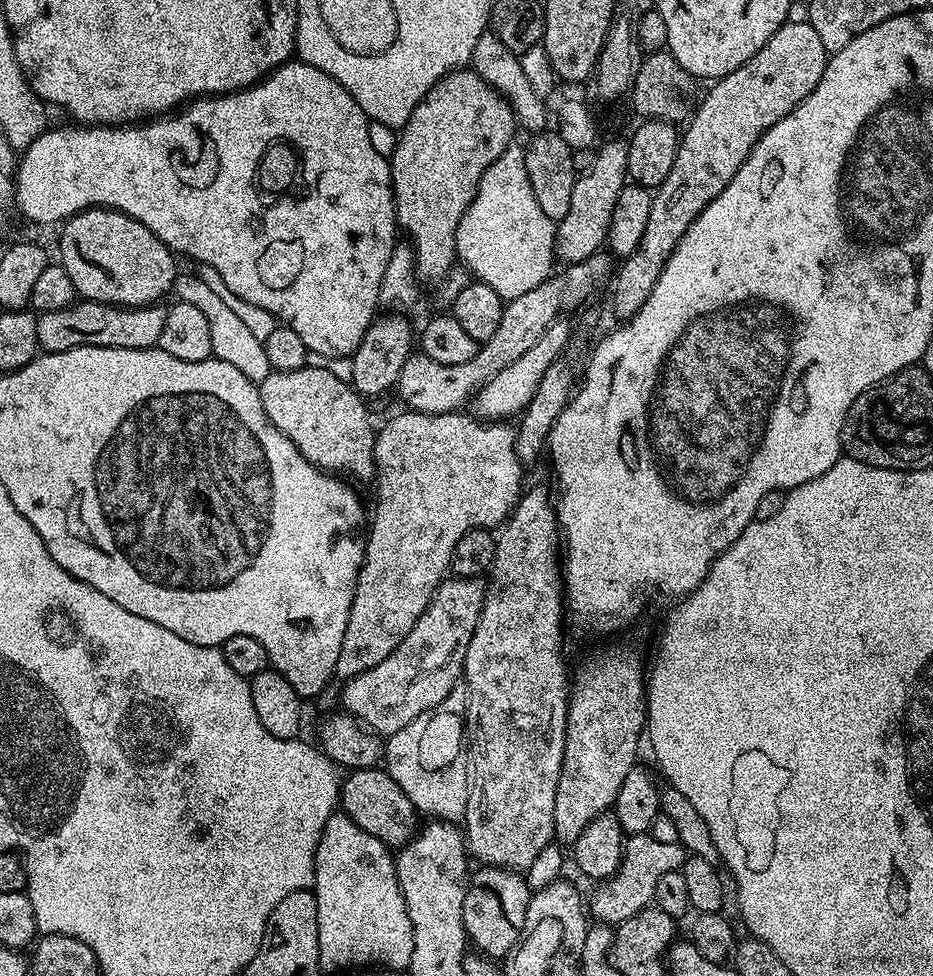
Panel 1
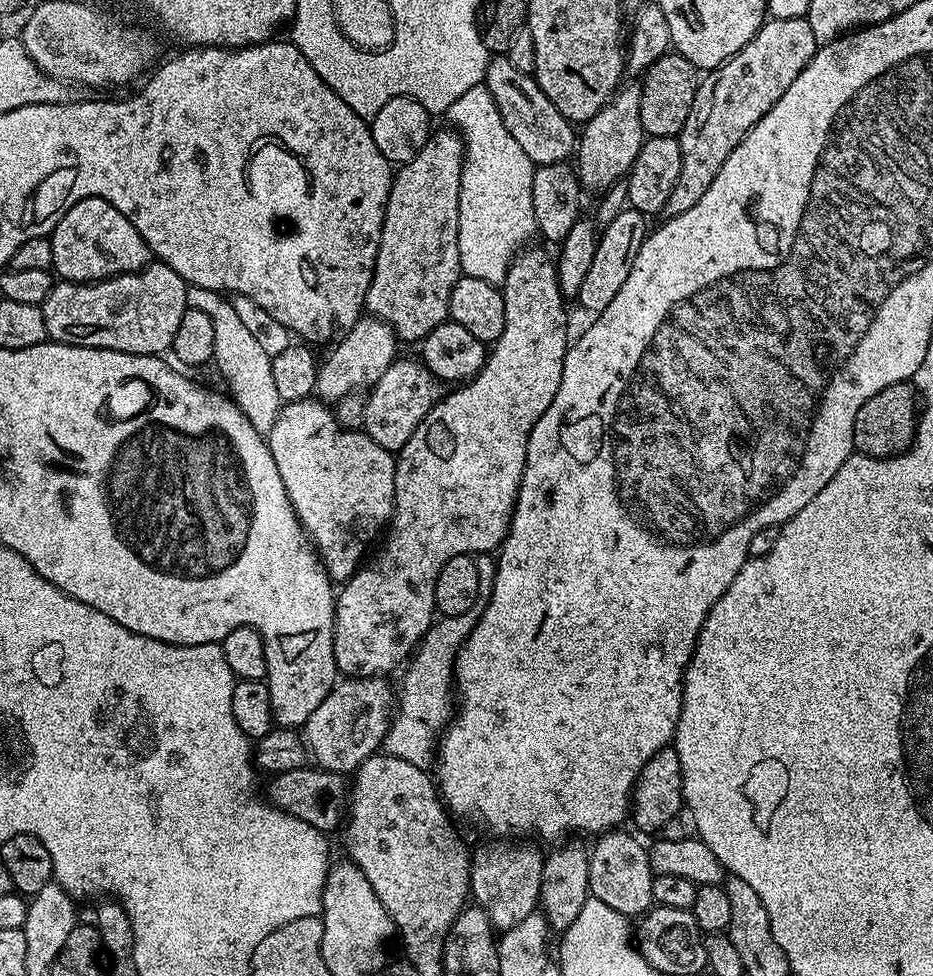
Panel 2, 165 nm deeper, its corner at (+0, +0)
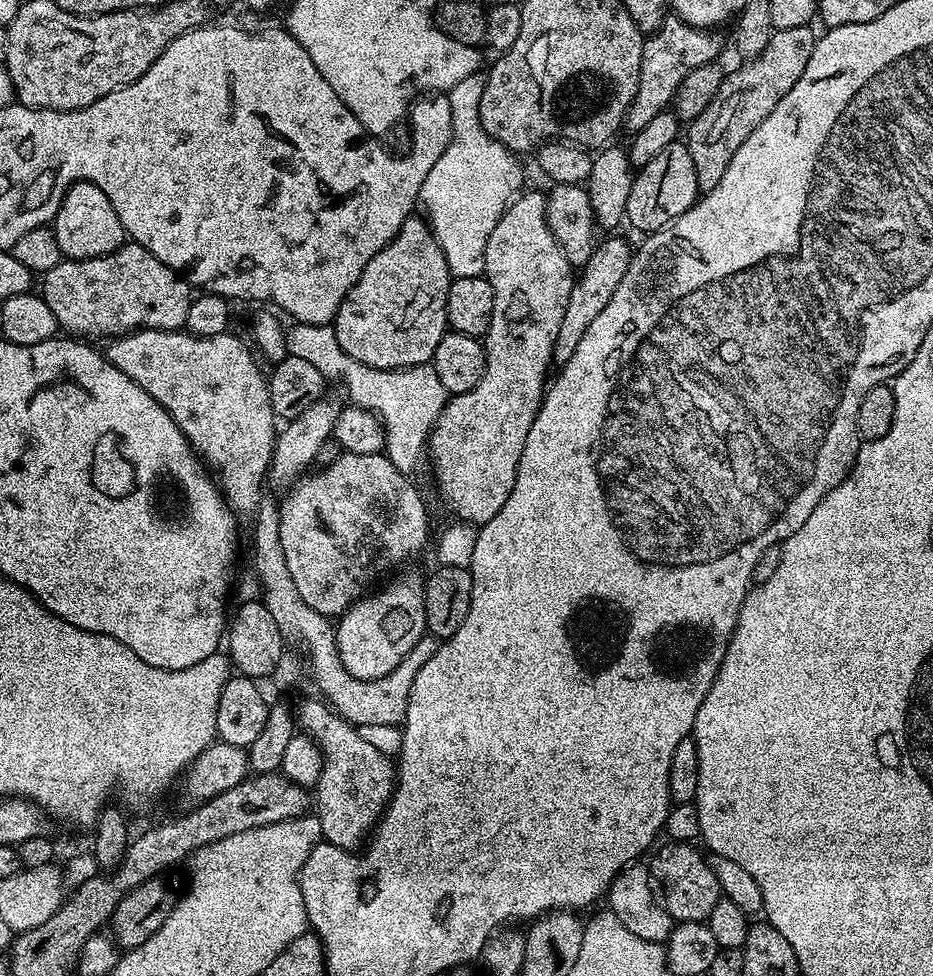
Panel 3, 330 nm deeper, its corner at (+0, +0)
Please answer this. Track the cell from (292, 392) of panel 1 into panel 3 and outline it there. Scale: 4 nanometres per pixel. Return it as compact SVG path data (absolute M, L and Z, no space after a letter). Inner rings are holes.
M344 452L332 465L302 475L287 489L288 497L279 505L278 534L282 554L286 554L286 570L290 570L298 594L302 594L302 602L310 610L329 618L343 616L351 604L377 583L375 580L383 572L403 569L407 560L414 559L427 546L428 508L419 490L408 480L411 479L398 471L387 455Z

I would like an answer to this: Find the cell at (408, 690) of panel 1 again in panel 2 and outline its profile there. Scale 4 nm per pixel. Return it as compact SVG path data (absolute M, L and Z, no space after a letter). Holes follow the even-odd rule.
M379 676L341 679L322 706L310 714L302 729L302 739L311 759L312 756L316 759L313 760L315 767L326 772L352 774L362 761L377 755L394 715L394 688L386 681Z

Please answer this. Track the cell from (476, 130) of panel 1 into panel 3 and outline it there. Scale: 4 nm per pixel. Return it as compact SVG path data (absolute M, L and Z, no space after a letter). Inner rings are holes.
M423 215L408 216L398 230L398 234L370 262L350 294L342 302L334 321L338 334L338 346L350 358L375 368L413 368L419 364L429 363L444 333L449 331L446 314L446 294L450 290L454 277L446 266L446 254L438 246L432 225Z

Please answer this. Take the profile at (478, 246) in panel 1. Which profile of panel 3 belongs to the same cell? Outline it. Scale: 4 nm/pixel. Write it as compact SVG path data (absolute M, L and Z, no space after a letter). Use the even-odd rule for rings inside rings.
M483 71L470 74L470 78L462 78L458 86L447 92L450 110L454 113L454 130L450 146L446 146L446 154L434 162L430 174L426 174L426 182L422 182L419 203L424 204L423 215L432 225L438 246L442 246L442 254L446 254L446 266L453 277L474 278L484 276L484 255L486 242L490 242L490 233L498 226L498 218L502 218L508 205L516 199L525 187L524 172L520 169L517 153L511 152L506 145L498 142L480 124L480 103L482 90L486 90L487 75Z

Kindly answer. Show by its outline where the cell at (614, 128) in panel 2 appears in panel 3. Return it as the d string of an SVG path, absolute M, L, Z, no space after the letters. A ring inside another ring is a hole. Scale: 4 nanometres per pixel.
M675 14L665 15L659 30L645 39L638 74L638 94L634 94L634 102L630 102L630 110L624 115L625 133L642 130L642 126L649 124L659 112L665 111L673 103L676 91L688 72L720 56L720 40L716 35L715 31L690 26Z

